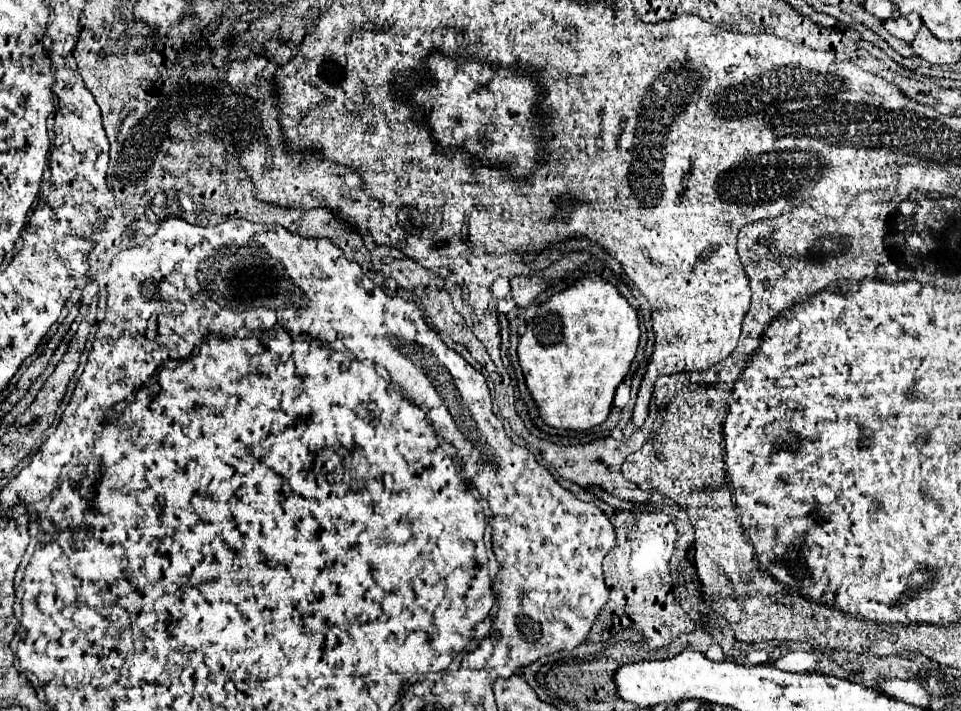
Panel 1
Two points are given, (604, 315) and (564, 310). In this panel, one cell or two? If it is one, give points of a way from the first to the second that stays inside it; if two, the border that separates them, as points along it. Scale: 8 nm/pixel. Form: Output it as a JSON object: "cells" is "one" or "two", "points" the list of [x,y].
{"cells":"one","points":[[605,318]]}

